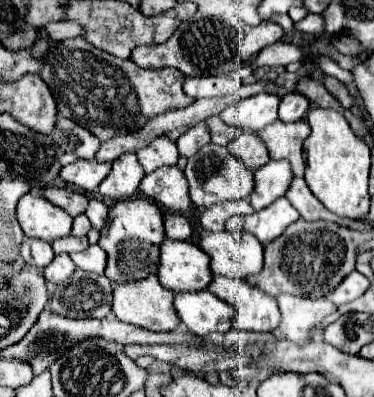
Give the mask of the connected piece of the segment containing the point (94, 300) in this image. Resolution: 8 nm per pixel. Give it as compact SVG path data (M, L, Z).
M77 269L69 279L57 285L51 311L69 319L105 319L111 317L111 281Z

